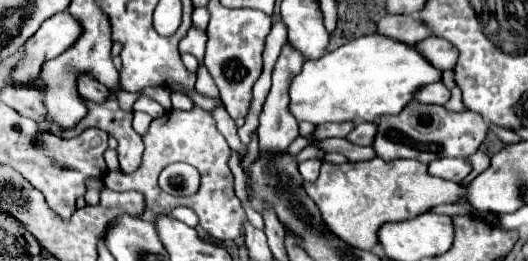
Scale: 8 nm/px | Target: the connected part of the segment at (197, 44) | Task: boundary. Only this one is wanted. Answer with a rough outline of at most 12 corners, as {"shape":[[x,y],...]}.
{"shape":[[192,26],[180,40],[180,54],[194,54],[202,62],[206,32]]}

